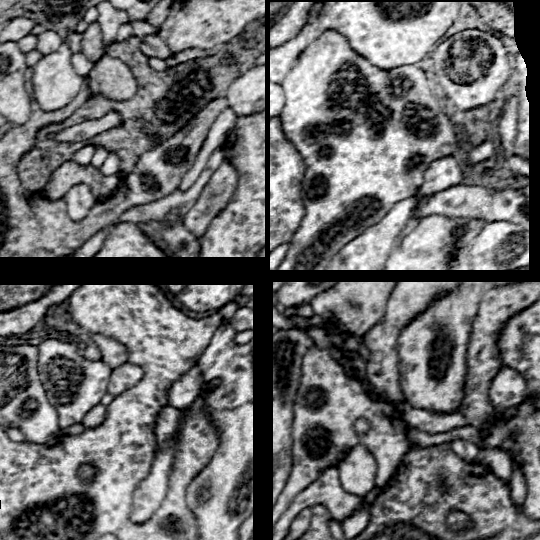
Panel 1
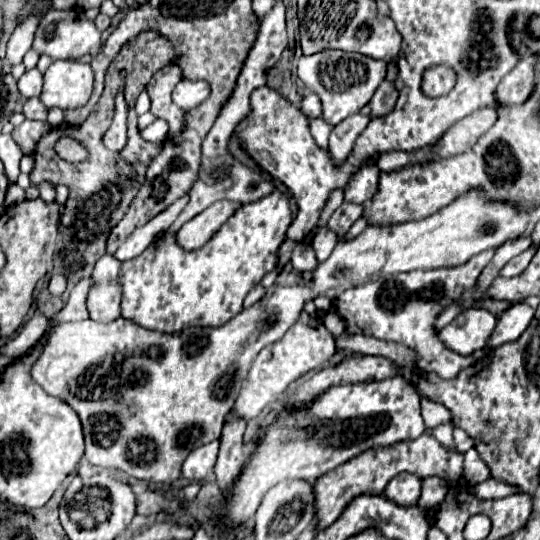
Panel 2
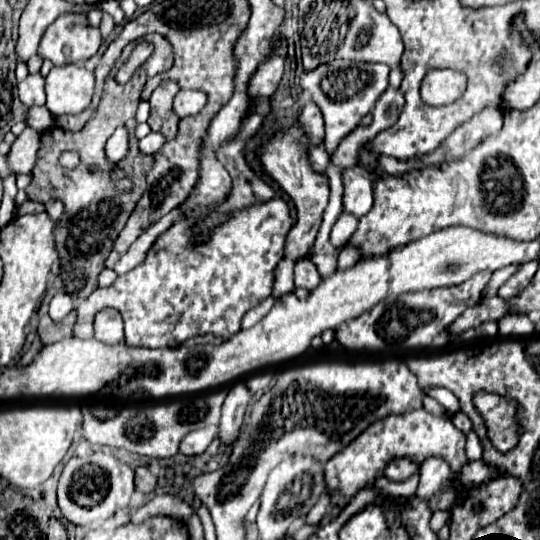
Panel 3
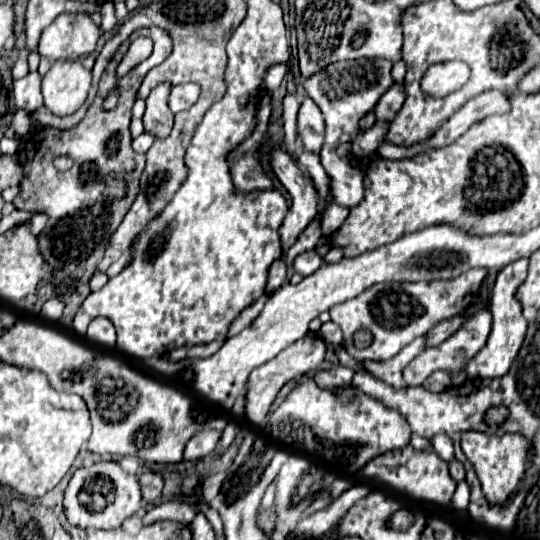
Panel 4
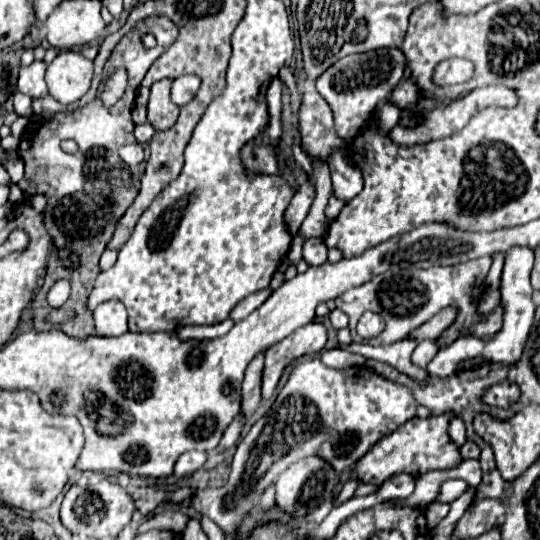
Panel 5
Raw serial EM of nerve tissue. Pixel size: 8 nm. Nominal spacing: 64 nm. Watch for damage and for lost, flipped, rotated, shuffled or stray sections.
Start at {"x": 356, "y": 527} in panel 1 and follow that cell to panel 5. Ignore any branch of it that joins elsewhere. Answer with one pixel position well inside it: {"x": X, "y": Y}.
{"x": 516, "y": 291}

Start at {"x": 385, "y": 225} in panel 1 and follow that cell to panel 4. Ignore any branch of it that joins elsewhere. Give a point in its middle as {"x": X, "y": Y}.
{"x": 307, "y": 355}

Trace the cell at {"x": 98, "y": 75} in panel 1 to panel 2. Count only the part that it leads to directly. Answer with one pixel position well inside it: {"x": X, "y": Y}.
{"x": 70, "y": 149}

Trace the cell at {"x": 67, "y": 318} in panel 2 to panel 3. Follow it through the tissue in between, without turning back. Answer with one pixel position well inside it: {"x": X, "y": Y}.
{"x": 178, "y": 292}

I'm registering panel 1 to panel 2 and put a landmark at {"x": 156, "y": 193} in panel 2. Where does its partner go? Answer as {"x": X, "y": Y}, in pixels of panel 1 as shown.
{"x": 172, "y": 153}

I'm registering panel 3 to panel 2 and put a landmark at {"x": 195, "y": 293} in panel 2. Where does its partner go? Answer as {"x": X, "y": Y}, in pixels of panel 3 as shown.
{"x": 196, "y": 304}

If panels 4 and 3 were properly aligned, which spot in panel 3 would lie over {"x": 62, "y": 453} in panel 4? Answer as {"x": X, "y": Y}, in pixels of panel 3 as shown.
{"x": 55, "y": 444}

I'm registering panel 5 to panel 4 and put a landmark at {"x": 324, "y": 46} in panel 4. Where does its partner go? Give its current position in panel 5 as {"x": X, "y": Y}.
{"x": 327, "y": 39}

